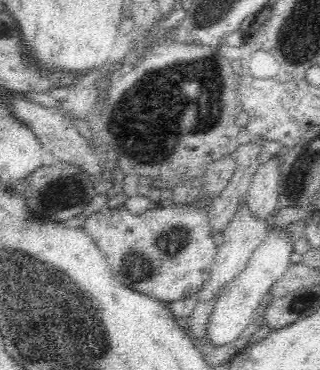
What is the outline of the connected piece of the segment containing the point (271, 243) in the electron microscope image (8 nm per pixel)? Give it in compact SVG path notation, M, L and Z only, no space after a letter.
M270 228L266 242L258 246L258 250L250 257L250 262L246 268L236 277L233 278L220 292L216 298L214 308L207 319L207 326L204 340L210 343L214 348L224 346L240 338L245 329L252 324L256 308L265 298L268 288L276 282L288 270L291 265L290 255L293 252L293 243L290 242L285 228Z

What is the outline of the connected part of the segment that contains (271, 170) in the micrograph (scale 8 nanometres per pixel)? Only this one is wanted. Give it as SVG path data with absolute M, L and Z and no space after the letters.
M275 156L269 162L262 163L254 173L246 202L255 218L266 221L280 208L277 204L280 173Z

